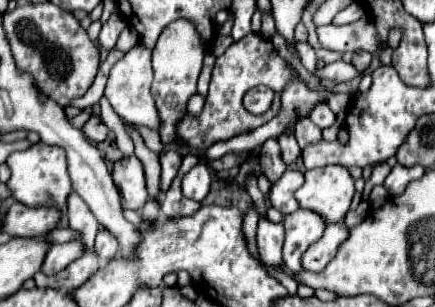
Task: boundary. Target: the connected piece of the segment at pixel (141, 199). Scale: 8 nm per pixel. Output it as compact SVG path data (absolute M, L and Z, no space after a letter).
M137 156L117 160L111 174L113 174L113 182L117 182L117 188L121 190L123 208L141 210L149 196L147 196L147 188L145 188L143 166L137 160Z

